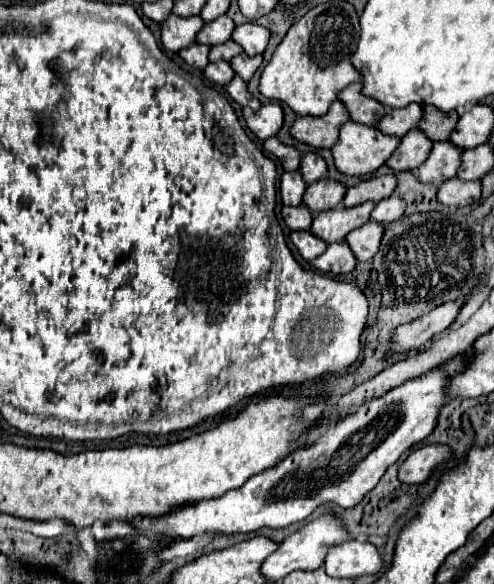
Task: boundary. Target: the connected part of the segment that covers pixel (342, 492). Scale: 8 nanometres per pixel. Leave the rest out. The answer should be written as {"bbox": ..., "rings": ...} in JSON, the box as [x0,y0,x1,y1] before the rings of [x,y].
{"bbox":[133,359,463,539],"rings":[[[451,359],[441,369],[411,379],[391,389],[381,399],[363,403],[361,409],[357,407],[349,417],[329,425],[311,445],[289,453],[277,467],[269,467],[247,479],[241,489],[229,491],[219,499],[185,505],[177,511],[173,509],[159,519],[137,517],[133,523],[149,535],[189,539],[205,531],[229,535],[253,533],[261,527],[281,529],[307,519],[321,503],[353,507],[379,483],[389,465],[433,431],[439,409],[447,403],[445,383],[451,375],[461,371],[461,367],[463,363]]]}

